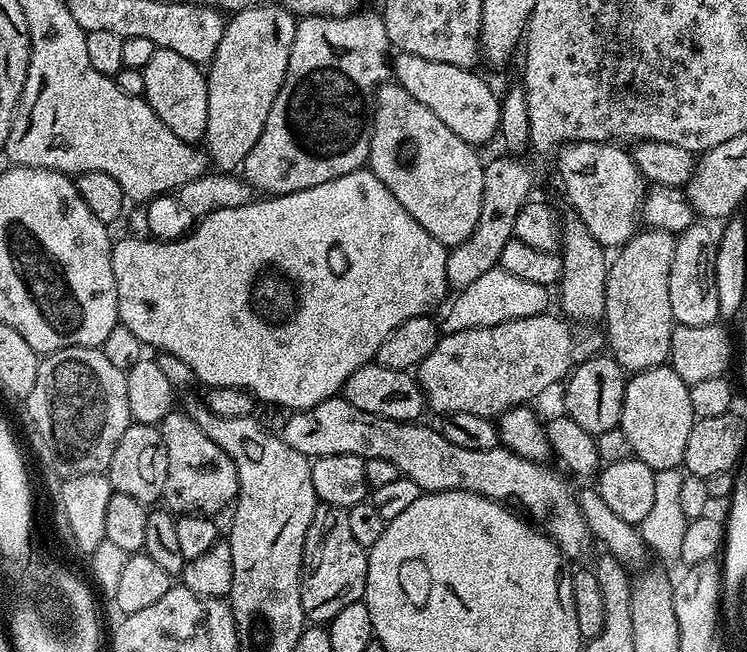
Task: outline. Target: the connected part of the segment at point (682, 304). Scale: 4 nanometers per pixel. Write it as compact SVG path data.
M694 222L685 232L676 236L674 258L670 262L670 310L676 324L686 326L706 326L715 324L721 319L718 308L718 297L715 289L715 254L717 233L711 232L709 225L704 222Z

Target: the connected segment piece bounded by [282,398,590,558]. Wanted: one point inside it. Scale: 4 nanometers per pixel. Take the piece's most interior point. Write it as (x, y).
(425, 455)

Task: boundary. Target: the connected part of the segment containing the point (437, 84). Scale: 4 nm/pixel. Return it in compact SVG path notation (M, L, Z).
M399 53L394 60L394 80L407 92L414 94L426 110L442 118L458 138L467 144L481 146L500 131L501 97L471 68L450 66L446 62L430 62L430 58L418 58L418 54Z

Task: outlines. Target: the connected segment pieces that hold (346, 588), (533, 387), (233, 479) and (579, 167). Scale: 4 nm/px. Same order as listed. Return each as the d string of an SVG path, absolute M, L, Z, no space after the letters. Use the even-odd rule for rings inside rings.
M317 503L314 518L310 518L310 530L306 530L306 546L302 550L300 567L300 601L304 619L308 622L327 622L338 614L338 610L363 600L366 574L368 573L368 554L365 548L358 546L354 533L350 531L348 509L333 504Z
M543 312L498 326L441 335L438 346L430 350L418 369L427 407L439 414L461 412L498 418L508 408L527 405L532 402L528 400L542 395L547 388L559 385L575 365L605 347L606 336L599 327L581 327L563 315L552 315Z
M173 410L166 414L166 418L158 426L162 434L162 442L166 442L166 490L162 500L173 513L192 514L199 510L204 514L215 513L215 508L220 508L224 503L235 501L239 491L240 483L234 462L183 411Z
M583 140L577 144L565 144L559 149L560 157L556 160L556 168L560 171L560 180L564 183L564 192L572 203L575 215L594 234L594 238L605 250L619 249L635 232L642 216L642 205L646 191L646 179L638 166L632 161L632 153L627 147L616 142L603 144L593 140Z

